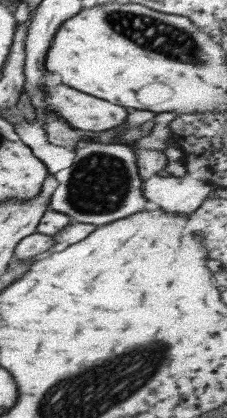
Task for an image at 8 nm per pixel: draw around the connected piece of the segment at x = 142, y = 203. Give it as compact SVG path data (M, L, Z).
M89 139L77 146L73 164L55 173L54 176L59 181L59 185L48 203L48 208L61 212L61 214L67 214L73 221L94 224L98 227L147 208L147 199L141 192L143 180L140 177L136 156L130 144L104 144L97 139Z

